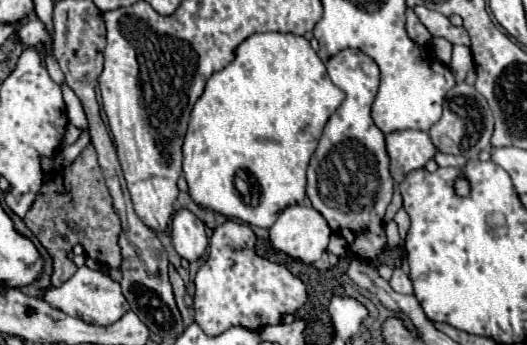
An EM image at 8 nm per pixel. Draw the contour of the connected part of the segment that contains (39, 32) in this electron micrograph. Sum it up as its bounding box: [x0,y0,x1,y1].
[18,19,50,47]

